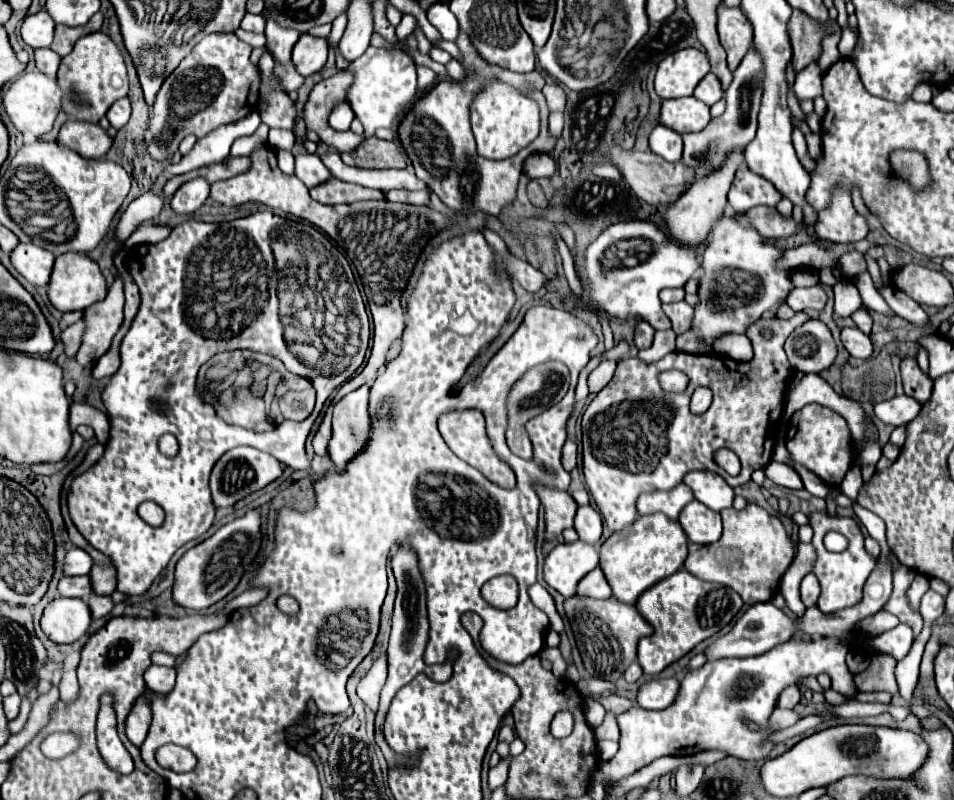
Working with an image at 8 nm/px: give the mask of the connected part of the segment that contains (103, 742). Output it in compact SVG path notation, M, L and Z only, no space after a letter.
M102 696L102 708L98 712L98 724L96 724L96 744L100 756L106 760L106 766L110 766L118 774L130 774L134 764L130 754L124 750L124 744L118 738L116 732L116 716L112 710L110 696Z

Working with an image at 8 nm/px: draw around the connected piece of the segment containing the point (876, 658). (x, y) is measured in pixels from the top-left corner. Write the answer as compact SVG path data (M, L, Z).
M876 652L872 656L872 664L868 670L854 676L854 684L858 692L876 692L876 690L888 690L892 694L898 692L898 684L894 678L894 666L896 660L892 656Z

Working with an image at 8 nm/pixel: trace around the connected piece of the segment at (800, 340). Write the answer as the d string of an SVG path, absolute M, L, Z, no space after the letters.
M808 320L798 326L786 340L790 364L800 372L822 372L836 360L836 342L828 326L820 320Z

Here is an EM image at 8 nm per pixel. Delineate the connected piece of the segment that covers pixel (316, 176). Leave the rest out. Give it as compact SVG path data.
M300 154L300 156L296 156L294 174L308 188L314 188L316 184L322 184L322 182L326 182L330 178L328 168L322 164L322 160L316 154Z

